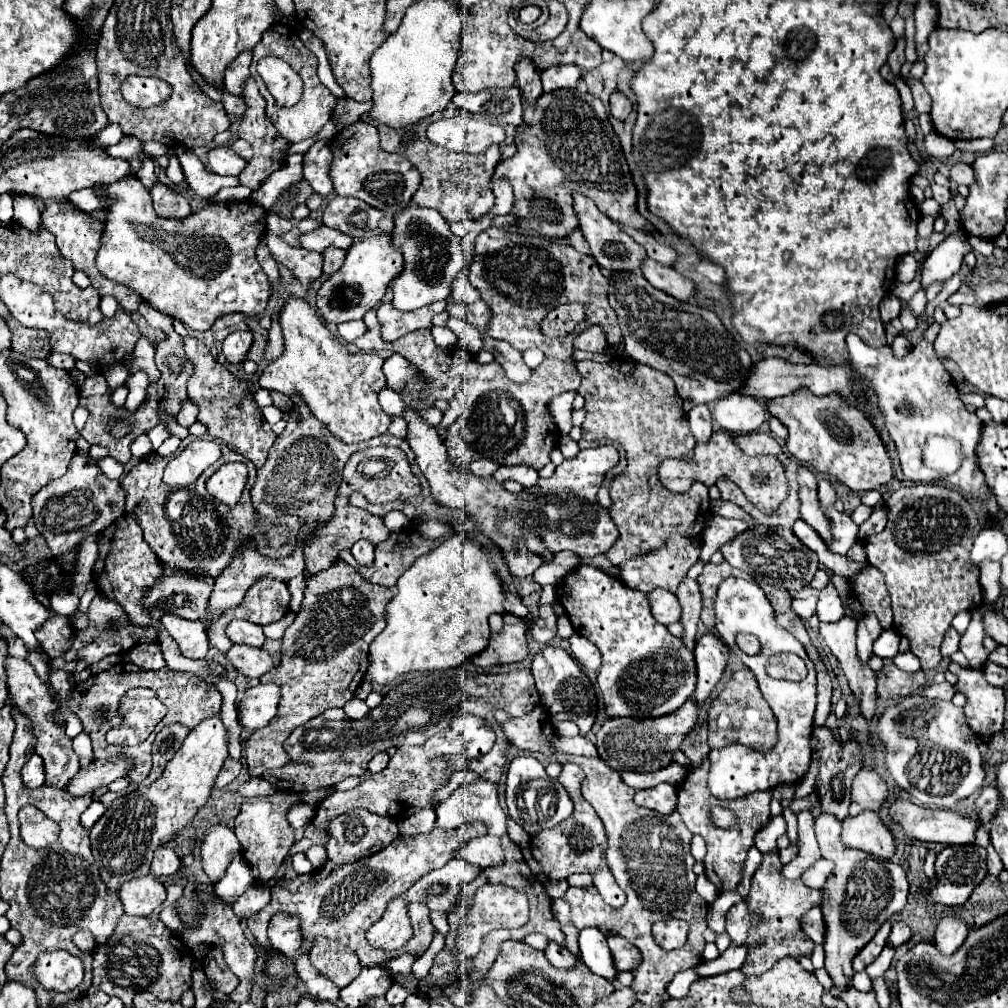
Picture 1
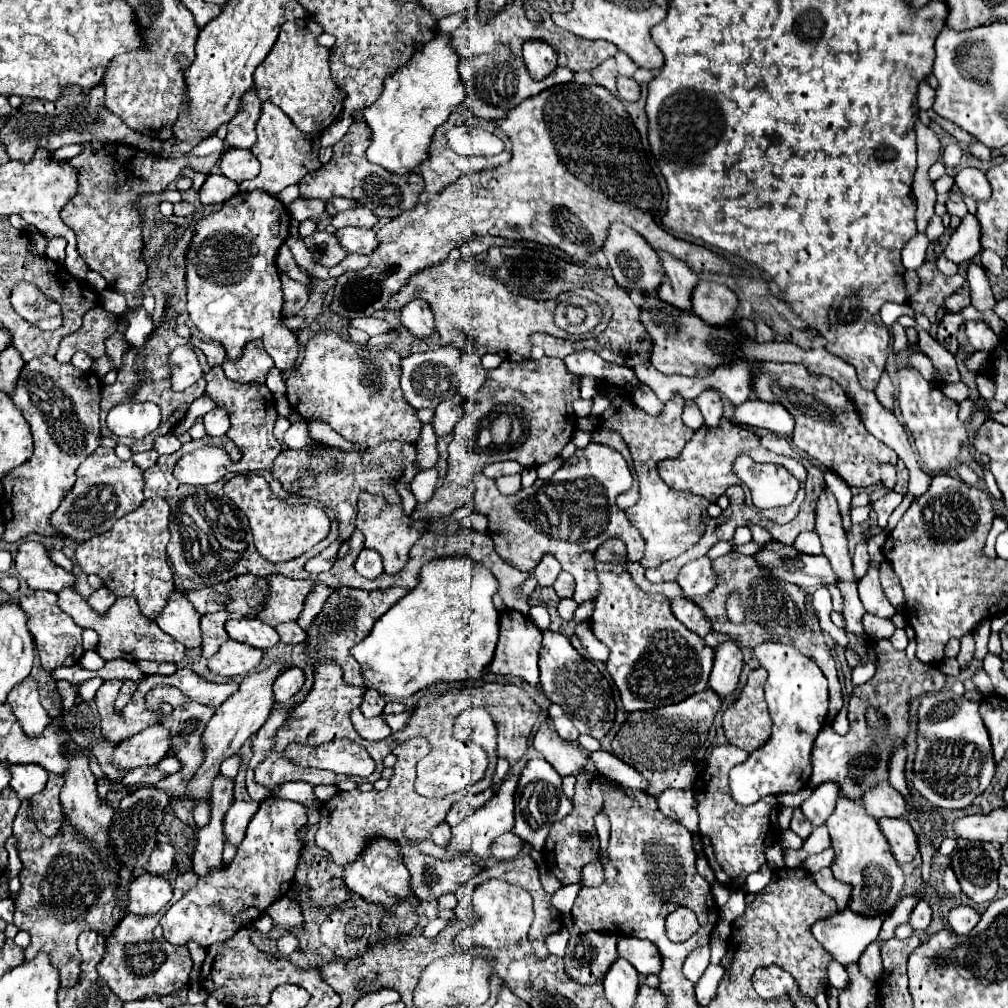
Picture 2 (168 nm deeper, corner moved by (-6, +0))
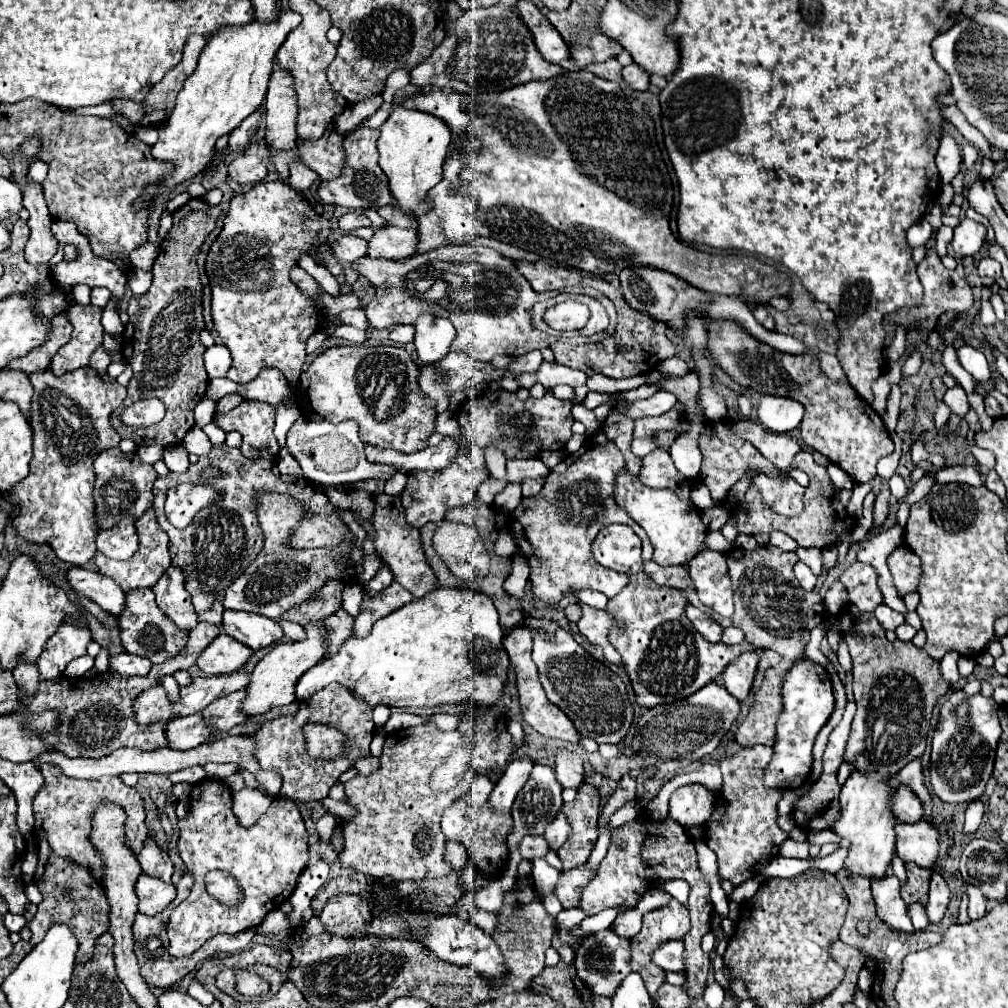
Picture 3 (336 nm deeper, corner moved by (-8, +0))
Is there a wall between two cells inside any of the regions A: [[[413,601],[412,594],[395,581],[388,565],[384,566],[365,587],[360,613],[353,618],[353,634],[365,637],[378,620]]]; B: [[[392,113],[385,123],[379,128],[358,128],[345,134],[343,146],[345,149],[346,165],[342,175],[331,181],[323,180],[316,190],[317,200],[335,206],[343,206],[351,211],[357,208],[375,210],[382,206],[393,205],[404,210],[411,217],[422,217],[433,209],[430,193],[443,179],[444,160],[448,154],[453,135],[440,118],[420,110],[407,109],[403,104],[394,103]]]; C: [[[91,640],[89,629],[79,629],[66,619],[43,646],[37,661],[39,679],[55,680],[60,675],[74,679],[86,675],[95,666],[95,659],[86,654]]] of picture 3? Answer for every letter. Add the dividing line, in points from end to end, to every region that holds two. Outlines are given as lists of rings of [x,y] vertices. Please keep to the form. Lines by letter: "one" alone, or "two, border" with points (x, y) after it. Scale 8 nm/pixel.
A: two, border (395, 581), (373, 596), (369, 596), (365, 591)
B: two, border (379, 129), (376, 140), (377, 164), (386, 177), (387, 188), (394, 200), (393, 204)
C: two, border (86, 654), (72, 659), (63, 668), (62, 674)

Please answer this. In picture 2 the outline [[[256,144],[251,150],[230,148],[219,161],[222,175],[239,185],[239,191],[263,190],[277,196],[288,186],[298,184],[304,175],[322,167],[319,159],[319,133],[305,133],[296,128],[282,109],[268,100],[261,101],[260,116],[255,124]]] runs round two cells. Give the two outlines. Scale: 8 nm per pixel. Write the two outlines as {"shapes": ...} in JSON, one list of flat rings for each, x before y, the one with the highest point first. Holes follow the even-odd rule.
{"shapes":[[[268,100,261,101,260,116,257,118,255,131,257,139,251,152,260,162,261,169,254,179,239,184,239,191,252,192,260,189,271,196,277,196,286,187,298,184,310,171,322,167,323,163,318,160,318,150,321,148,320,134,301,132,282,109]],[[230,148,219,161,222,175,237,185,254,179,259,174,261,164,251,150]]]}

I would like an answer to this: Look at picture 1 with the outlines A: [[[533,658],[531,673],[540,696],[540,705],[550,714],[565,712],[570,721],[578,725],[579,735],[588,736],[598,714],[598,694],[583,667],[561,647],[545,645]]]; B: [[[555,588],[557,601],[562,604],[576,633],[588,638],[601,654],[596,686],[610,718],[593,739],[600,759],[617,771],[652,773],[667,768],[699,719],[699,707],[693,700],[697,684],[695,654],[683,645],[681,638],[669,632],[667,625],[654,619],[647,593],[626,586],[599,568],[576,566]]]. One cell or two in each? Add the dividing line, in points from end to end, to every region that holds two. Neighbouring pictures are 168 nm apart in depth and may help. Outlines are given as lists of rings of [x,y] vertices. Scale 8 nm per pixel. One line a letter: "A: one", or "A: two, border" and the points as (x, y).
A: one
B: two, border (692, 699), (687, 699), (672, 712), (661, 716), (633, 717), (625, 715), (610, 717)

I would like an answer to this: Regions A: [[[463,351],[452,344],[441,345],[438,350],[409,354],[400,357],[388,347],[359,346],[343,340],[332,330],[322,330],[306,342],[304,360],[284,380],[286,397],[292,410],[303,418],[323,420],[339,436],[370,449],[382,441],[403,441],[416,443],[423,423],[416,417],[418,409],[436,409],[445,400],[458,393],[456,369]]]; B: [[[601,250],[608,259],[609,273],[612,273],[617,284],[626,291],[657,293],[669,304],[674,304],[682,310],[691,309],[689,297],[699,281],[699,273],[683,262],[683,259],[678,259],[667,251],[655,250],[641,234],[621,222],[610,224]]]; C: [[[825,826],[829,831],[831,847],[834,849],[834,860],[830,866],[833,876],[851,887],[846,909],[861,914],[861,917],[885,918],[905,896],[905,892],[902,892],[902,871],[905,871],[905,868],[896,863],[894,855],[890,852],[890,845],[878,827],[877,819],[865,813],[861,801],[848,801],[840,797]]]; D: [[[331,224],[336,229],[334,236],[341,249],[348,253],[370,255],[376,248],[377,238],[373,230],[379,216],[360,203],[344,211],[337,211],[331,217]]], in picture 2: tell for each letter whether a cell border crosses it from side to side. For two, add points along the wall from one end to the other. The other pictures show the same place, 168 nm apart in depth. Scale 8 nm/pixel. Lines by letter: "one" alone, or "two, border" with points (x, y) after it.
A: two, border (401, 357), (399, 359), (400, 374), (398, 378), (400, 392), (403, 399), (416, 409)
B: two, border (655, 250), (663, 270), (663, 276), (656, 288), (657, 292)
C: one
D: two, border (372, 229), (347, 226), (336, 230)

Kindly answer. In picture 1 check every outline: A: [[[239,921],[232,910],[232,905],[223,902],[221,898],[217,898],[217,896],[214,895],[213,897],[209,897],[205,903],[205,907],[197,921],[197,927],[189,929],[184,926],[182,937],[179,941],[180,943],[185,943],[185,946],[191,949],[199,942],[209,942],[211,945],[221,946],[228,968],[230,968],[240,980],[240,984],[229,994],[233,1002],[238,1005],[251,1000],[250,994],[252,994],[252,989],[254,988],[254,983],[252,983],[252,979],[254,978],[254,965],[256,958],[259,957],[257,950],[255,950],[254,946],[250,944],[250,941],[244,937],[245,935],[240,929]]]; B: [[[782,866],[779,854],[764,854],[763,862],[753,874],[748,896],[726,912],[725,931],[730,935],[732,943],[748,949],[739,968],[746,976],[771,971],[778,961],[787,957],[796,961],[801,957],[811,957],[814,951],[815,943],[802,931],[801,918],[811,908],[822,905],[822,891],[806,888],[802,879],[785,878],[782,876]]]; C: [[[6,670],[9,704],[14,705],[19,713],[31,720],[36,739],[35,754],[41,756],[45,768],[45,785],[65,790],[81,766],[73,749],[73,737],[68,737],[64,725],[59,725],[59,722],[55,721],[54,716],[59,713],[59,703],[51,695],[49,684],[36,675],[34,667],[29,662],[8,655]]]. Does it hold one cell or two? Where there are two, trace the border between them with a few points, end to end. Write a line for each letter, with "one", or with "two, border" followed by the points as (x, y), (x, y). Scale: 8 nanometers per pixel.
A: one
B: two, border (743, 900), (747, 909), (759, 919), (757, 924), (748, 932), (743, 945)
C: one

